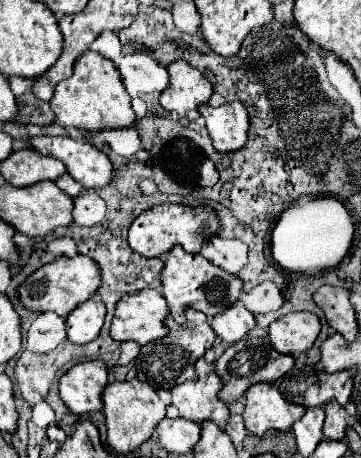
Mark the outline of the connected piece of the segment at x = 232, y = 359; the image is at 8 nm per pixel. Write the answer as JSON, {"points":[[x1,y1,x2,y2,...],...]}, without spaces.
{"points":[[253,331,247,333,245,339,241,339,239,343,233,343,215,363,215,371,217,375,223,379,223,389,219,391,219,399,225,401,225,403,233,403,233,401,239,401,243,397,243,393,255,385,255,383,273,383,277,381,279,377,283,377,291,367,295,365,295,359,291,355,283,355,283,353,277,353,271,343,269,343,269,337,257,337,253,335]]}

